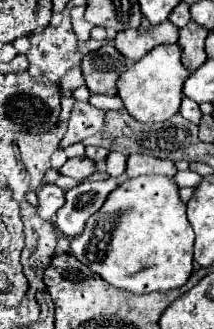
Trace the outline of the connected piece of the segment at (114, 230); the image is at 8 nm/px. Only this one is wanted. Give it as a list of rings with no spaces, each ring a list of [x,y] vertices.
[[[138,176],[124,180],[114,192],[110,192],[104,206],[90,216],[90,220],[86,220],[82,234],[70,240],[70,252],[80,262],[100,274],[106,282],[130,292],[164,292],[186,284],[192,272],[192,246],[194,232],[186,218],[186,204],[180,200],[172,178],[166,176]]]

